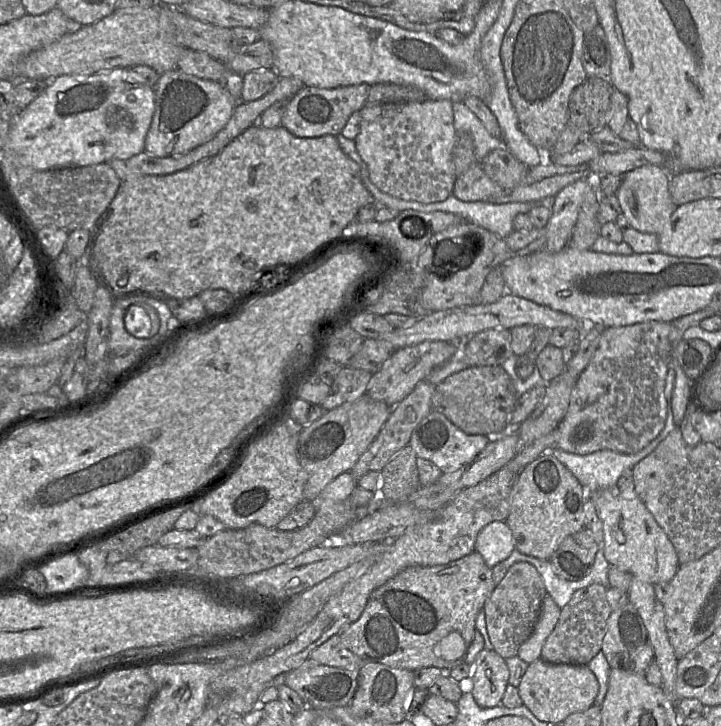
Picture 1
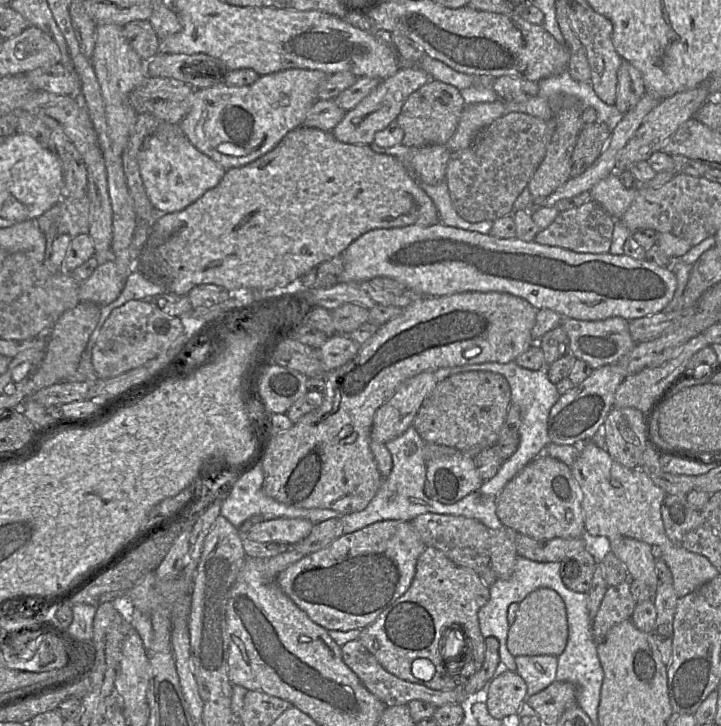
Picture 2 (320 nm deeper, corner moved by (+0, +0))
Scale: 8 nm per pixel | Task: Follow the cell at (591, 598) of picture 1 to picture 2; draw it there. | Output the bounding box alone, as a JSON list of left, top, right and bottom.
[592,579,636,645]

